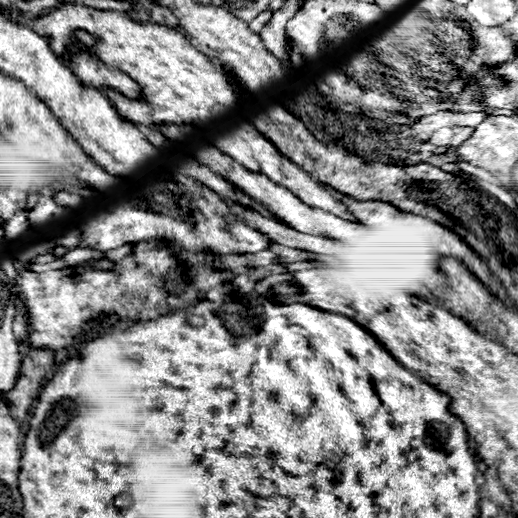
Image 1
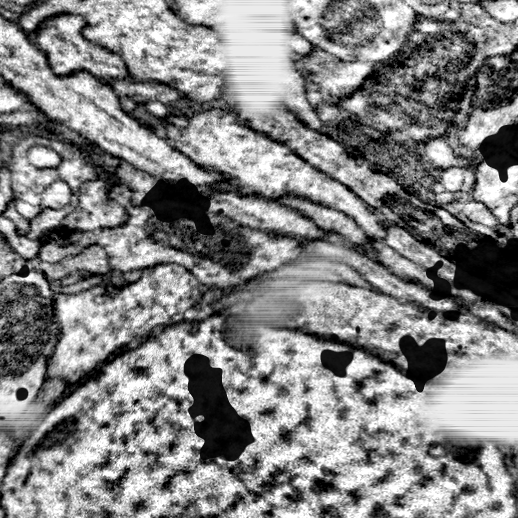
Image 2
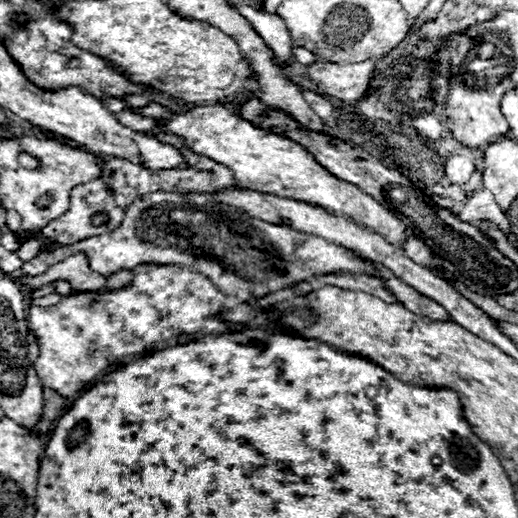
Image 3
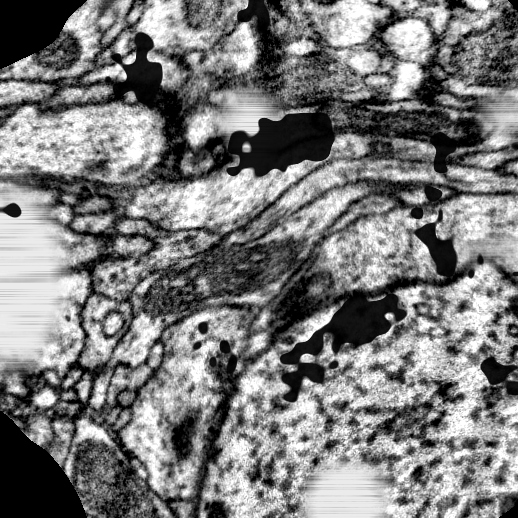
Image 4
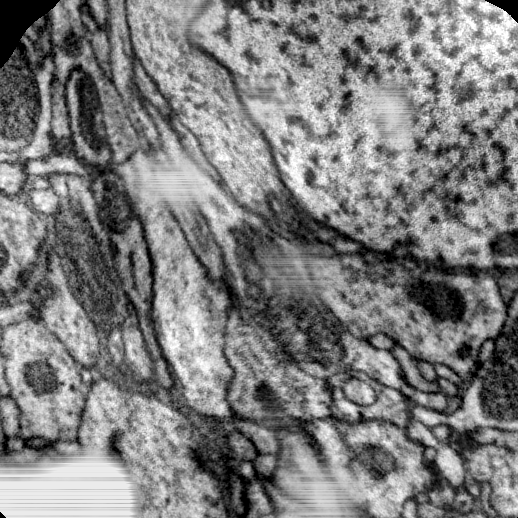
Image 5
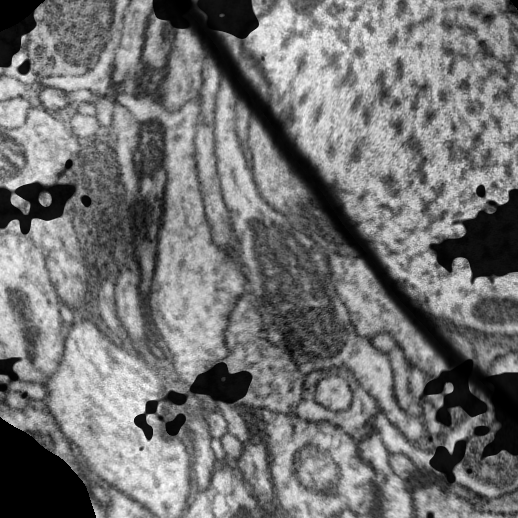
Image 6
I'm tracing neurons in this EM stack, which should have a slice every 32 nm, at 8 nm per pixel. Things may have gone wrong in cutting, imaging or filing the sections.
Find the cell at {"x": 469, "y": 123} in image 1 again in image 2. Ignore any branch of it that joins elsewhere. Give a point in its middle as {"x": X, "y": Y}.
{"x": 441, "y": 156}

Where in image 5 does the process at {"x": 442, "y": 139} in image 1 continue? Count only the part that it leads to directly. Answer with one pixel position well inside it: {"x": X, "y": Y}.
{"x": 45, "y": 201}

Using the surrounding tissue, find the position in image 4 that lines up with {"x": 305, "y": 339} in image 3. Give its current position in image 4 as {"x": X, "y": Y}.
{"x": 338, "y": 300}

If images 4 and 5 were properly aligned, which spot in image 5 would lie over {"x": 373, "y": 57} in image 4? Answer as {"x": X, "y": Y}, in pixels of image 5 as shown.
{"x": 38, "y": 196}

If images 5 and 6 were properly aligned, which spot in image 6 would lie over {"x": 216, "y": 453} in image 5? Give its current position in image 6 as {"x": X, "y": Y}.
{"x": 192, "y": 421}

